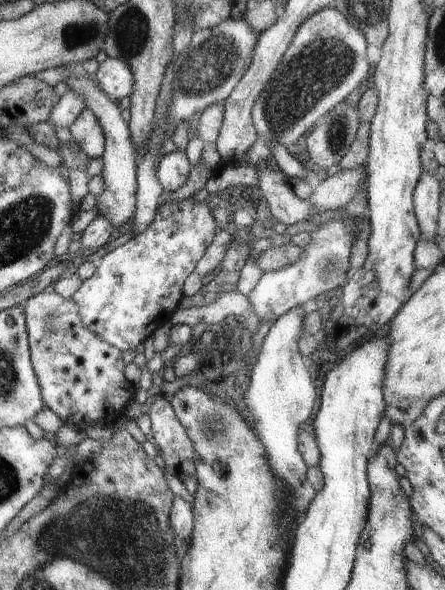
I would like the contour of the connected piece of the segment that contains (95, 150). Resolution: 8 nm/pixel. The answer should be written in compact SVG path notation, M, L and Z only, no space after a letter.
M85 108L69 127L79 148L86 152L90 159L100 158L106 148L106 135L96 115Z

